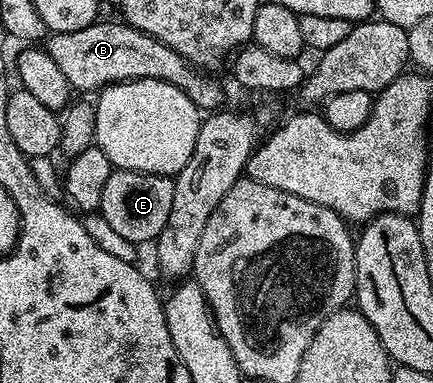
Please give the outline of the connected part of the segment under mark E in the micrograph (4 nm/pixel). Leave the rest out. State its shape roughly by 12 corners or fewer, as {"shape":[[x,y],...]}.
{"shape":[[117,168],[98,212],[126,242],[151,245],[173,177]]}

